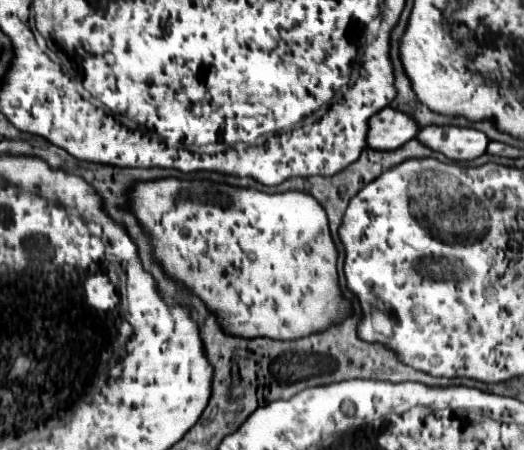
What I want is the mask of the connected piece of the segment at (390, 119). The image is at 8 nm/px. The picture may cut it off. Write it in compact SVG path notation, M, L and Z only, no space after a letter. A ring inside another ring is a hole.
M391 106L383 108L375 118L371 118L369 146L377 150L395 150L419 134L419 122Z

